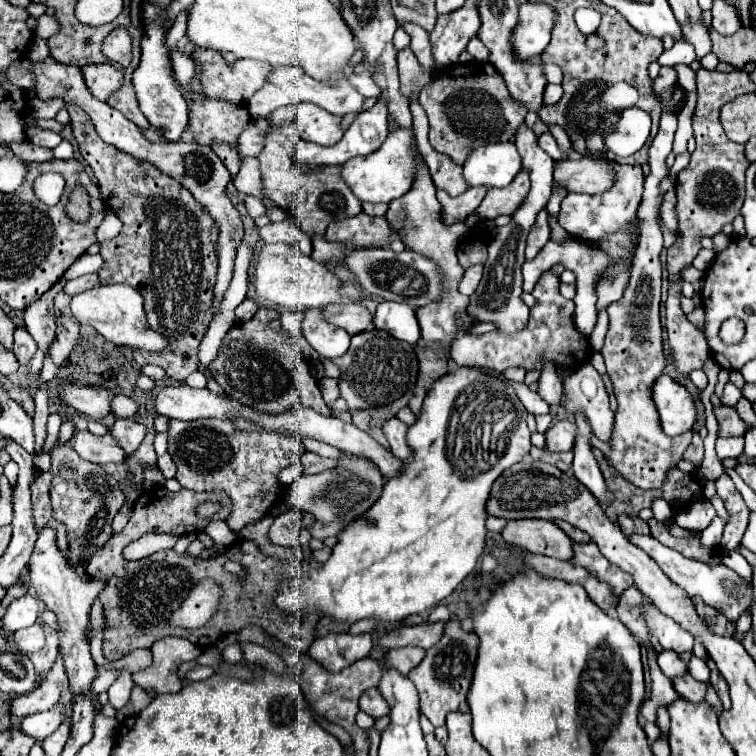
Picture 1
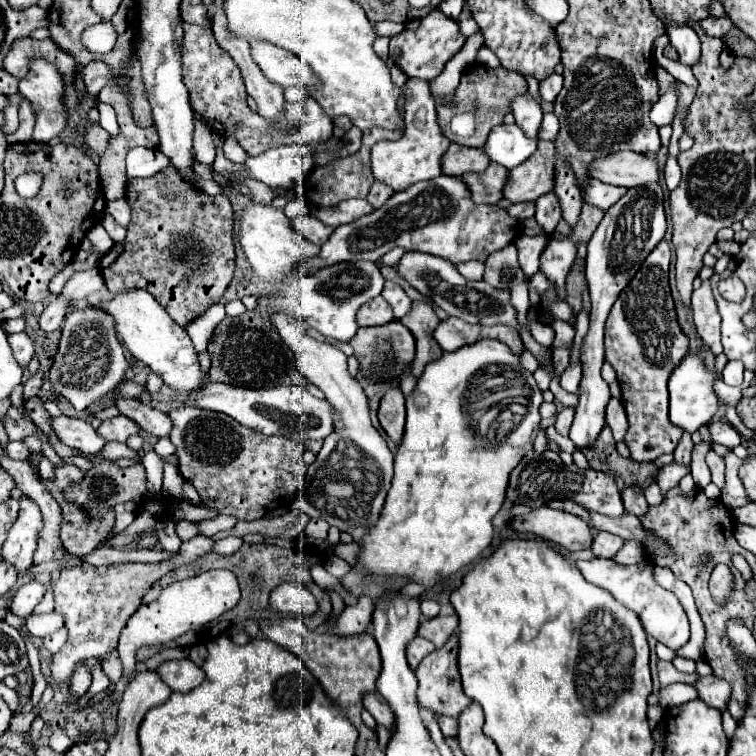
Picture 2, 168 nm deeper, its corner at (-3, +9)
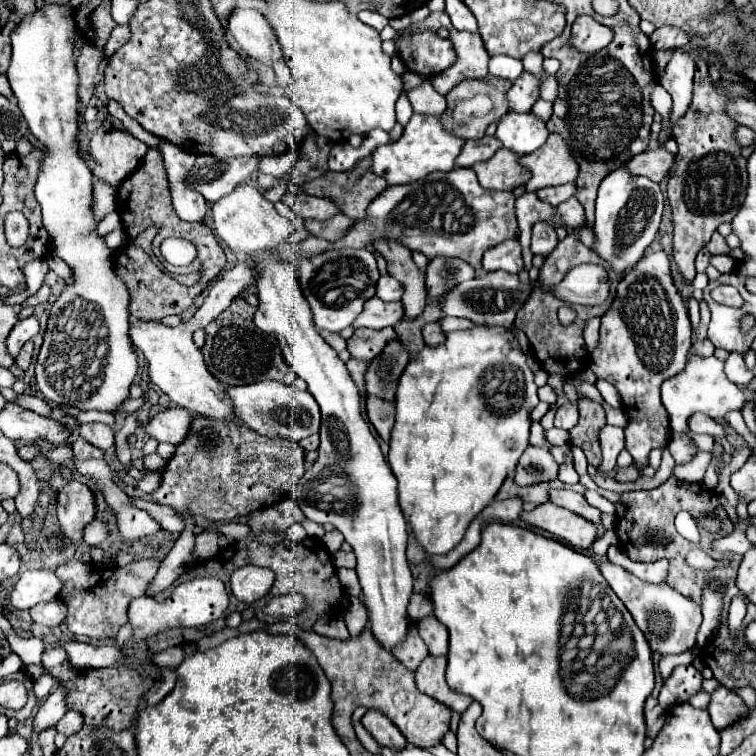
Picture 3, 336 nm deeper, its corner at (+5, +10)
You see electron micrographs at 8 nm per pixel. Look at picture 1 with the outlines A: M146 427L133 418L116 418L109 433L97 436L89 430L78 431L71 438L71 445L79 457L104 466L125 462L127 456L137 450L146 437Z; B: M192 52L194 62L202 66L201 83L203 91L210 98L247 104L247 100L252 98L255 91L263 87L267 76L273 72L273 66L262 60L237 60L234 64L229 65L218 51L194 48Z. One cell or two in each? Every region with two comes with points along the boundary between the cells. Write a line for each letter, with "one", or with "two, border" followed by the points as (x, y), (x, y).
A: two, border (109, 431), (118, 443), (127, 455)
B: one

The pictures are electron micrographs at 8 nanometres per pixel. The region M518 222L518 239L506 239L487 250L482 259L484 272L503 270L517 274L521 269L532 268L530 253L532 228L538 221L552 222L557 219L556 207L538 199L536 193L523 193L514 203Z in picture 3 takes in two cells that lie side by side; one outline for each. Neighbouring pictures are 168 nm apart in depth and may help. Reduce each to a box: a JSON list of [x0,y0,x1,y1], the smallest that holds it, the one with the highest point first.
[[514,193,557,268],[482,239,523,274]]

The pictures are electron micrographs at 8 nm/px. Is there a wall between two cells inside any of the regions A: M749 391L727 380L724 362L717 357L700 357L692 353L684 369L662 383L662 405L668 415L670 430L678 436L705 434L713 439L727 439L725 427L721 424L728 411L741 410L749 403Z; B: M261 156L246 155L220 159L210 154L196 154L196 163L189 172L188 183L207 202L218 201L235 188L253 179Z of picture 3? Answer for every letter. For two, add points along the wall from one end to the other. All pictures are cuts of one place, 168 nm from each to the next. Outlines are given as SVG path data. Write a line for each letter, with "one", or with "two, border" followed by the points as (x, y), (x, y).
A: two, border (720, 421), (704, 413), (695, 412), (687, 421), (691, 434)
B: one

